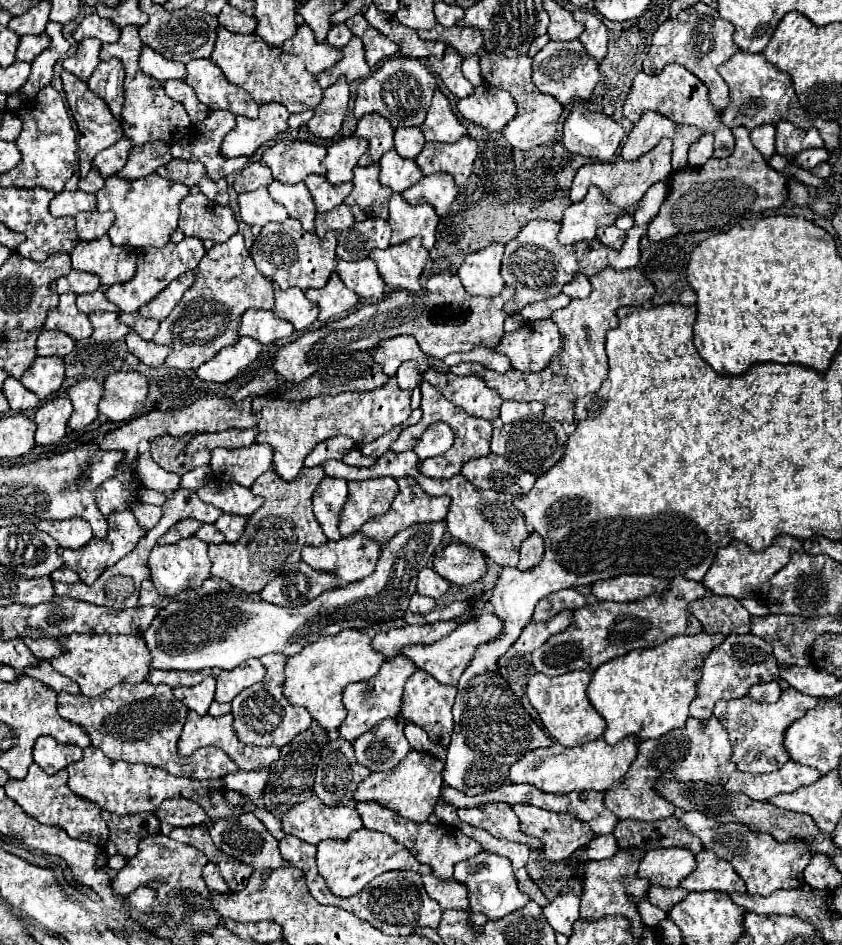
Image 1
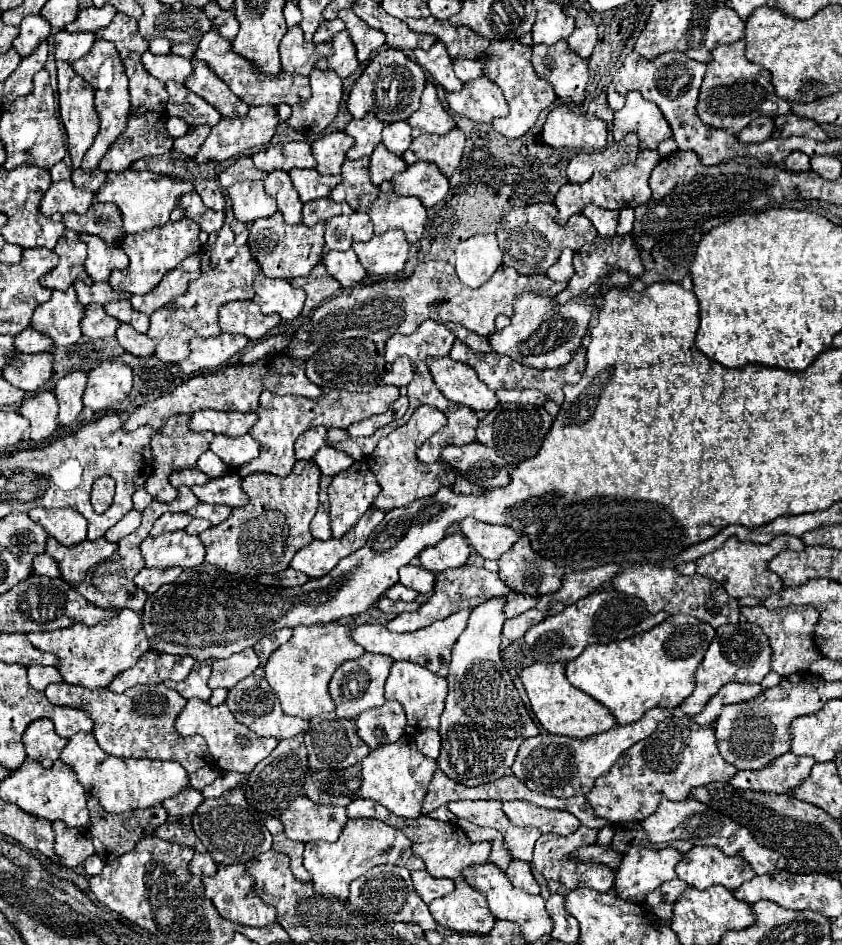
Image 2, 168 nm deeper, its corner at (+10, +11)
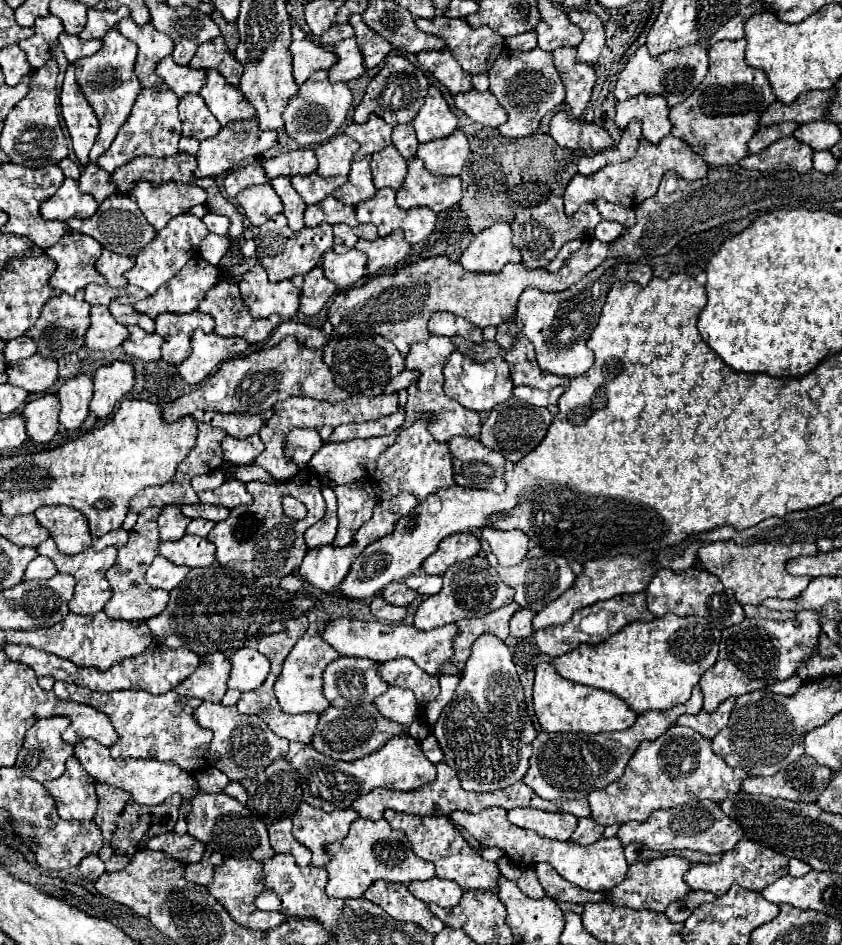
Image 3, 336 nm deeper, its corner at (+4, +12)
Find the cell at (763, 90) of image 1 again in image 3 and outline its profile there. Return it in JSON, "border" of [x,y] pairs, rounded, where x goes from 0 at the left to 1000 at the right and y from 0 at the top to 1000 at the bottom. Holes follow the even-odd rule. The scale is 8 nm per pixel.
{"border":[[[884,40],[881,42],[855,42],[855,44],[850,44],[841,53],[843,70],[841,70],[841,78],[834,85],[834,89],[822,97],[819,104],[815,104],[810,110],[803,110],[800,114],[796,114],[796,125],[800,131],[798,142],[810,146],[812,150],[817,150],[822,154],[822,159],[827,163],[831,163],[834,169],[843,178],[855,176],[855,171],[874,171],[876,174],[888,163],[886,152],[893,146],[893,142],[900,138],[903,121],[922,106],[914,89],[910,87],[912,83],[884,66],[884,51],[886,51]]]}

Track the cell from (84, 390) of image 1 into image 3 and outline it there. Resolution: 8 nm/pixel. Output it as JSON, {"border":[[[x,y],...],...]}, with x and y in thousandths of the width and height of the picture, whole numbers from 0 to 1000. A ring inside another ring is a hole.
{"border":[[[90,398],[74,406],[69,413],[71,423],[71,449],[78,455],[90,455],[105,440],[105,428],[109,423],[109,400],[107,398]]]}

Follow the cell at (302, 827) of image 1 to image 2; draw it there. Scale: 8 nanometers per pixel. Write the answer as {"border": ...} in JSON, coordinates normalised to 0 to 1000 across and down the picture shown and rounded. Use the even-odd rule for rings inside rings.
{"border":[[[363,841],[349,846],[347,854],[342,854],[333,865],[342,888],[347,890],[392,890],[397,892],[413,869],[409,854],[397,852],[378,852],[368,848]]]}

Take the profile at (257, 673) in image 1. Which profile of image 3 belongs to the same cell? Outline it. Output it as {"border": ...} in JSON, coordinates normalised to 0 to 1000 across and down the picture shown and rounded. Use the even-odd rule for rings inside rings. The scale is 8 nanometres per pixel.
{"border":[[[285,686],[273,701],[276,711],[271,717],[271,728],[280,728],[285,732],[309,728],[321,711],[321,698],[299,686]]]}

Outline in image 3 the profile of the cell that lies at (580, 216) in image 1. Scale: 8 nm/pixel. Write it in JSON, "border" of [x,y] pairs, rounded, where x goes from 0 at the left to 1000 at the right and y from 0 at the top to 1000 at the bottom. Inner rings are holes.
{"border":[[[798,142],[789,144],[781,150],[781,154],[770,150],[767,146],[760,146],[758,161],[753,163],[748,159],[748,167],[746,167],[746,163],[739,163],[736,157],[732,157],[732,154],[727,157],[732,159],[732,174],[722,174],[715,180],[701,184],[701,186],[684,184],[677,190],[677,195],[672,197],[672,203],[670,203],[670,222],[672,222],[672,226],[679,226],[679,224],[686,222],[689,216],[705,214],[710,210],[717,210],[717,212],[729,214],[729,216],[739,216],[743,220],[755,220],[760,214],[765,214],[767,210],[779,205],[779,201],[784,197],[784,190],[789,188],[791,182],[803,182],[808,188],[812,188],[817,193],[827,190],[827,188],[836,188],[838,182],[841,182],[838,171],[812,148],[808,148],[808,146],[798,144]]]}

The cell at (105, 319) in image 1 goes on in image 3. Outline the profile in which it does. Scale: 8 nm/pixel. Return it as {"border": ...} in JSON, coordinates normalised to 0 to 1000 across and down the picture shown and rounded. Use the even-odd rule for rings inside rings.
{"border":[[[112,324],[107,339],[109,343],[102,353],[102,366],[107,370],[135,370],[152,358],[152,347],[133,337],[128,324]]]}

